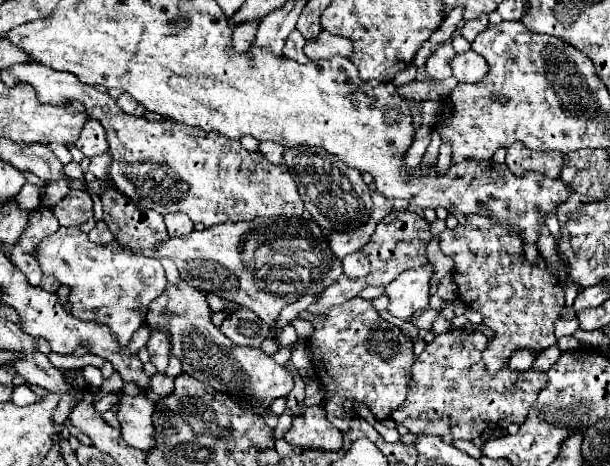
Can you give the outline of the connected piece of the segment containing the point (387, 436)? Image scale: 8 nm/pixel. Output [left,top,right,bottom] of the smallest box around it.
[366,416,400,443]

